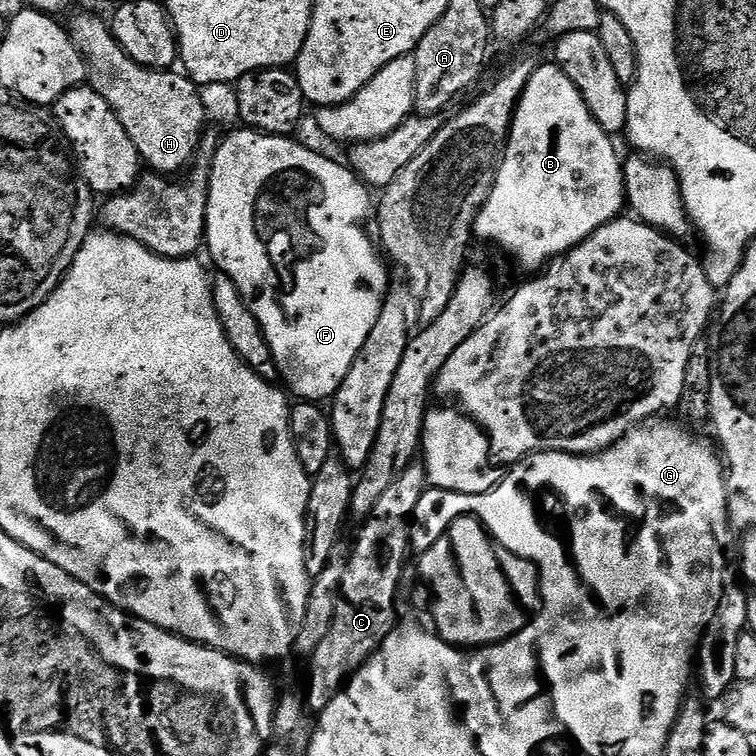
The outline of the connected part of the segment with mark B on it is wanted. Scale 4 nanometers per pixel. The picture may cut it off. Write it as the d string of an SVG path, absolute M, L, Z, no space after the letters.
M541 63L539 70L526 82L526 90L516 104L516 113L512 116L512 128L508 131L508 144L504 147L503 157L496 169L496 181L490 190L488 201L480 207L480 212L476 215L475 239L477 241L485 240L488 244L497 244L506 255L513 256L528 271L528 274L536 274L551 264L556 257L563 256L565 252L578 246L586 238L590 238L590 234L594 234L594 230L617 219L623 213L620 211L625 211L626 197L622 156L616 153L616 144L612 140L615 139L610 133L602 130L602 126L598 126L598 122L594 122L594 114L590 114L586 102L582 102L582 94L578 94L578 86L574 86L574 82L570 82L570 78L566 78L566 74L556 63Z

